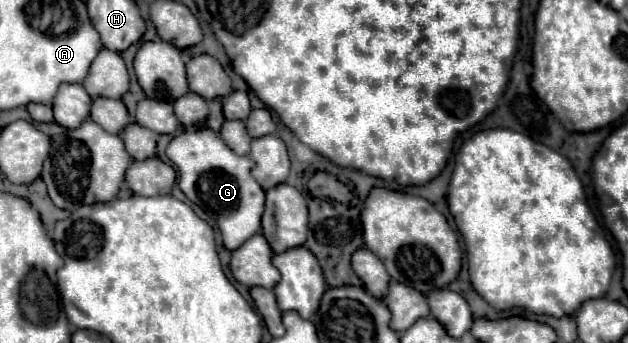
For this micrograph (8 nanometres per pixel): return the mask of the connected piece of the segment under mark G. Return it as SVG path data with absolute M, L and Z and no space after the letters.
M208 127L176 135L170 141L166 155L178 171L178 187L182 189L182 193L216 219L226 249L238 249L244 241L248 241L248 237L260 231L260 219L264 213L264 191L250 175L250 157L232 153L232 149L224 145L220 135Z

